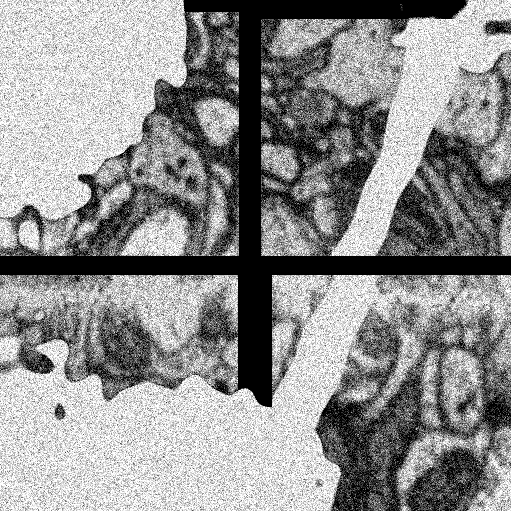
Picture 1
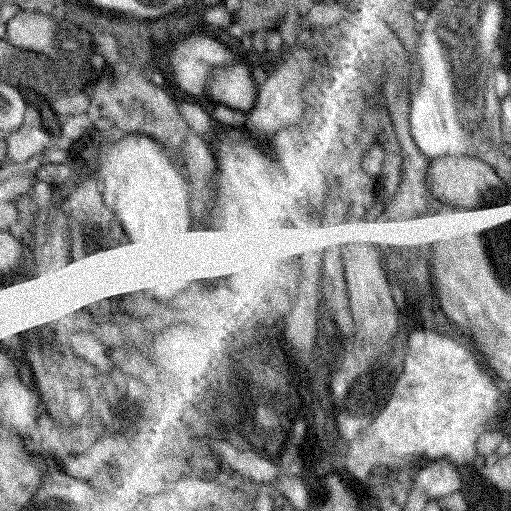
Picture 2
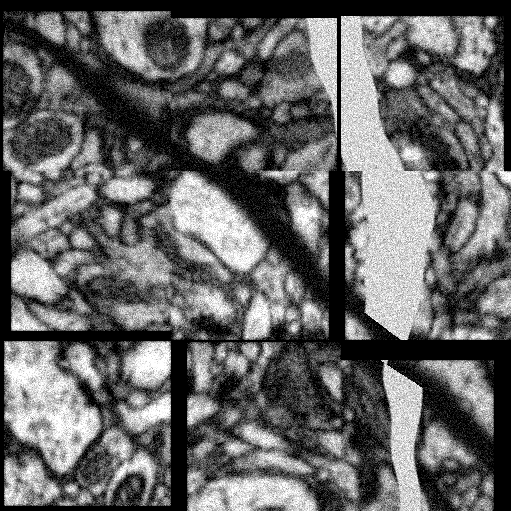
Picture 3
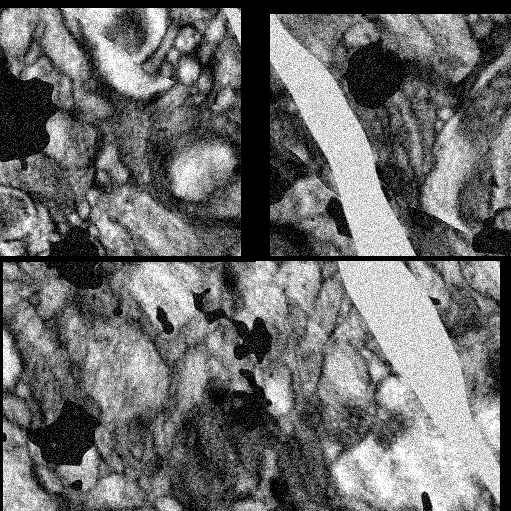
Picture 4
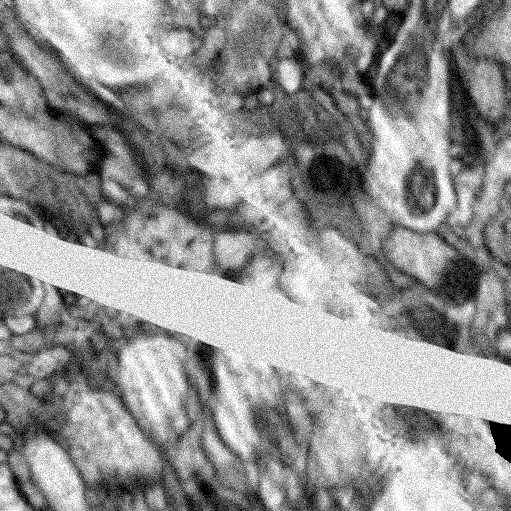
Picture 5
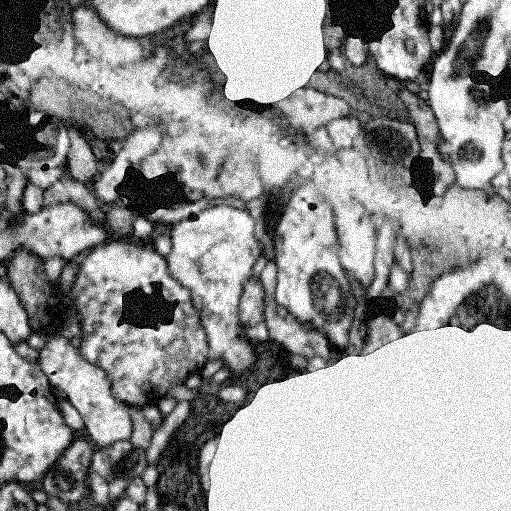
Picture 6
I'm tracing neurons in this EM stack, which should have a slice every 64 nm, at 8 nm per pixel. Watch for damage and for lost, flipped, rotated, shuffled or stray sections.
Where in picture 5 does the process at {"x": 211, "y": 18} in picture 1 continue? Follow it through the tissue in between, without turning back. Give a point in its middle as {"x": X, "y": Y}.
{"x": 186, "y": 1}

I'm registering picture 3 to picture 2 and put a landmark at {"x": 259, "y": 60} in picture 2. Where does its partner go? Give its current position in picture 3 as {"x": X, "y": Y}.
{"x": 281, "y": 133}

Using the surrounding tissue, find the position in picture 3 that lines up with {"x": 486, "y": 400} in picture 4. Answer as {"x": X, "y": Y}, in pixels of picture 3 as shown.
{"x": 483, "y": 391}

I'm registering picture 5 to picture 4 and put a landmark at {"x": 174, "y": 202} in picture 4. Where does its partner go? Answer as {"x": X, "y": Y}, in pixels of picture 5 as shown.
{"x": 205, "y": 212}

